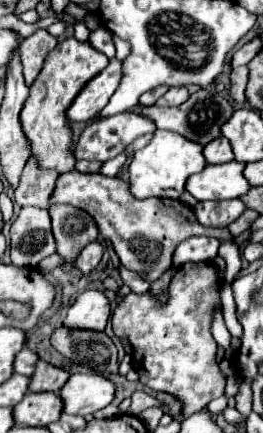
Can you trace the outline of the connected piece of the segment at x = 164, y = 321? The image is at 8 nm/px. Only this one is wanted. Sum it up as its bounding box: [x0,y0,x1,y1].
[112,263,226,417]

